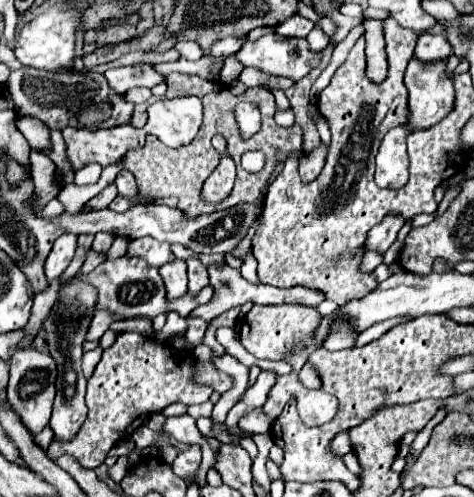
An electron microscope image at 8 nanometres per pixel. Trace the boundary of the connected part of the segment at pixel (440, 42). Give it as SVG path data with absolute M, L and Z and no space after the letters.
M424 33L418 37L414 57L420 59L422 63L438 63L450 55L452 55L452 45L444 35Z

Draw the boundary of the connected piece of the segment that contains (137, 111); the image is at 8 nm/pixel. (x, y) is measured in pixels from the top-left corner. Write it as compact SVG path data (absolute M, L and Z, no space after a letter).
M152 97L152 99L148 99L146 103L140 103L140 105L134 107L134 119L132 119L132 125L134 125L134 127L144 127L144 125L146 125L146 109L148 109L148 105L152 105L154 101L156 101L156 97Z

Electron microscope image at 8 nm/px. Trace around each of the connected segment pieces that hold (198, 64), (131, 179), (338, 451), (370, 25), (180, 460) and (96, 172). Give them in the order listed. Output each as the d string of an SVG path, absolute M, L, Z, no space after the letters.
M200 57L198 61L186 61L186 59L180 59L176 63L158 63L154 65L154 69L160 73L160 75L170 75L172 71L178 71L178 73L186 73L186 75L200 75L204 79L208 77L216 77L220 67L224 63L224 57Z
M122 169L116 177L116 187L118 187L118 193L124 195L126 199L136 199L136 193L138 193L138 183L136 183L136 177Z
M338 433L338 435L332 439L330 449L332 449L332 453L338 455L338 457L350 453L350 451L352 451L352 445L350 445L350 439L348 439L348 433Z
M368 19L364 23L366 29L366 77L374 83L382 83L387 76L387 56L385 40L382 35L382 21Z
M190 445L186 451L178 451L178 455L172 463L172 471L182 479L188 475L194 475L200 465L200 457L202 457L200 445Z
M88 163L86 167L75 172L74 182L78 186L96 183L101 176L102 167L98 167L96 163Z

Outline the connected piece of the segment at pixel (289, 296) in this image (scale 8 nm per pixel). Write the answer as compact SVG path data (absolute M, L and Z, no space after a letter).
M208 267L210 273L210 285L214 287L214 299L208 305L200 305L196 307L188 317L200 317L204 321L212 321L214 317L218 317L220 313L236 307L236 305L244 305L246 301L252 303L260 303L260 305L272 305L272 303L302 303L302 305L312 305L318 307L320 301L324 301L324 293L318 289L310 289L310 287L288 287L288 289L280 289L280 287L272 287L272 285L252 285L248 281L242 279L240 271L232 269L232 267Z

